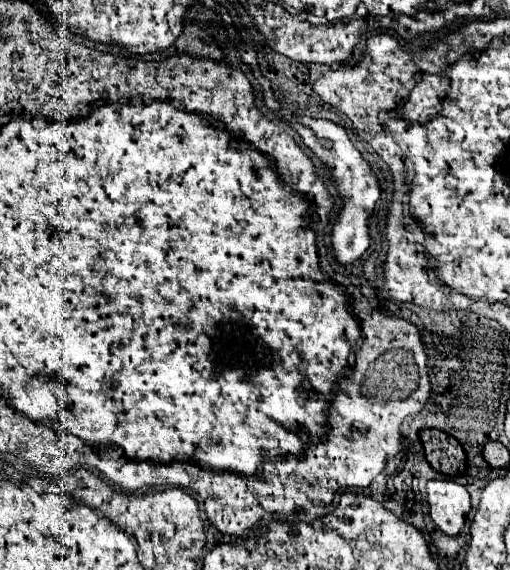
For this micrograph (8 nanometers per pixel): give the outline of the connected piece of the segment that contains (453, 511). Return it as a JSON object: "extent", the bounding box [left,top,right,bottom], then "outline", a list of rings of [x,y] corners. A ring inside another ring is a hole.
{"extent":[428,479,470,537],"outline":[[[440,479],[428,483],[428,505],[434,525],[450,537],[456,537],[470,511],[470,495],[464,485]]]}

